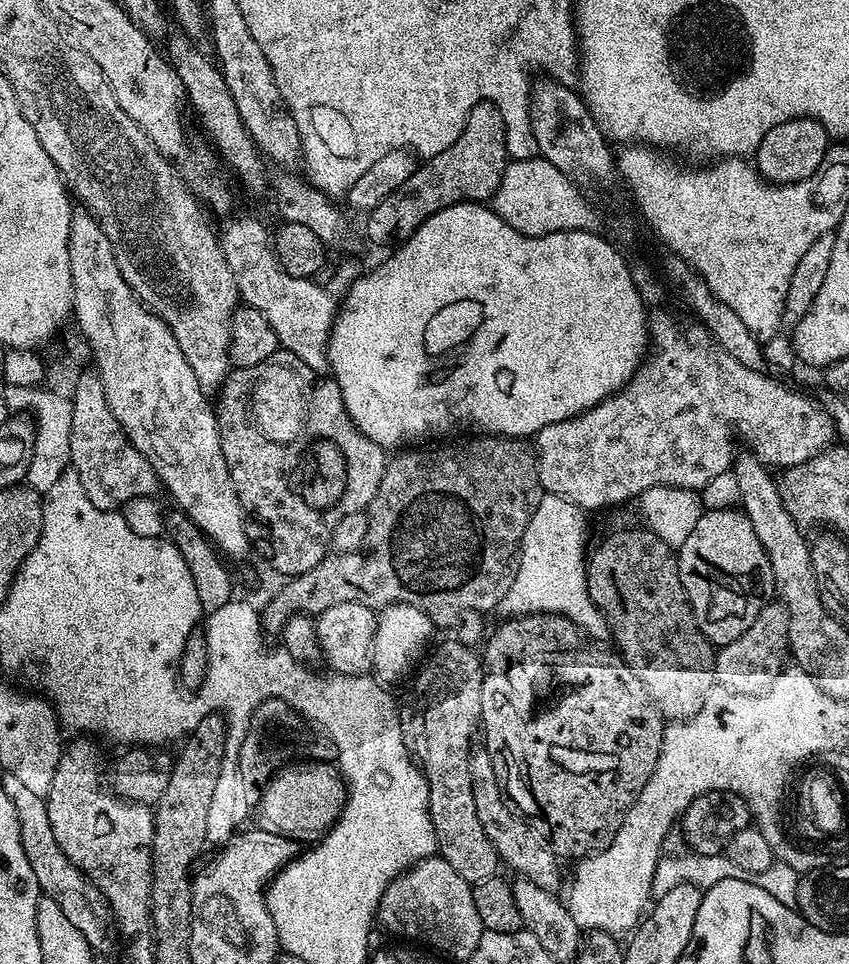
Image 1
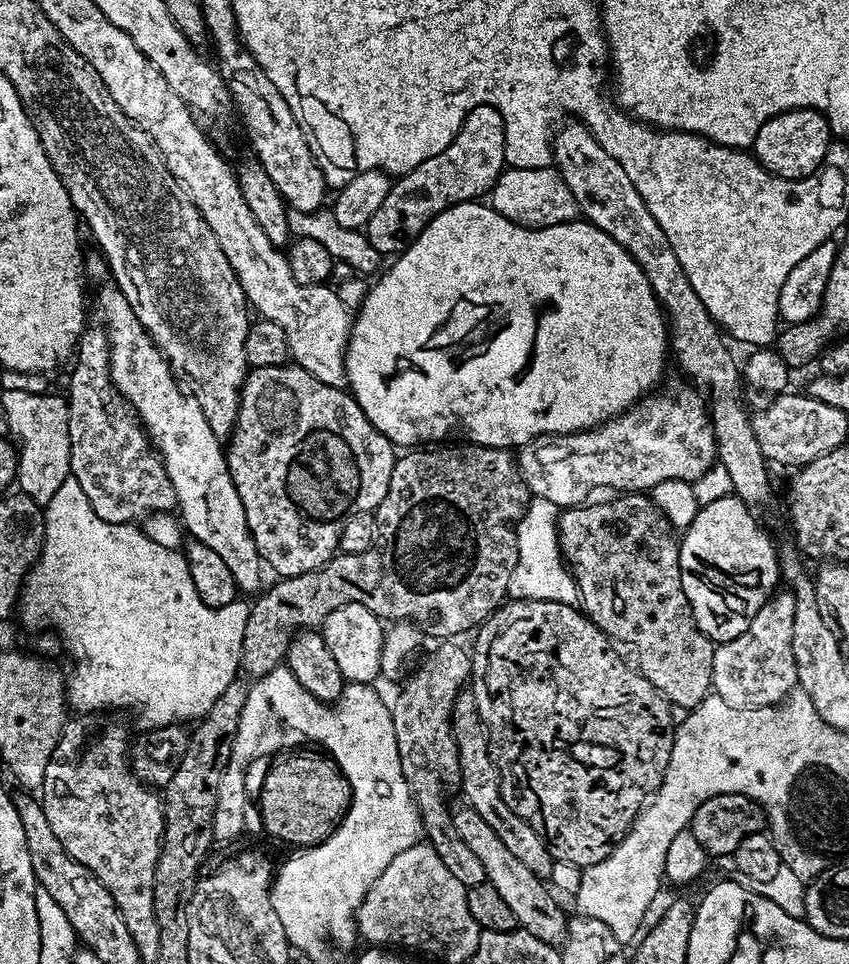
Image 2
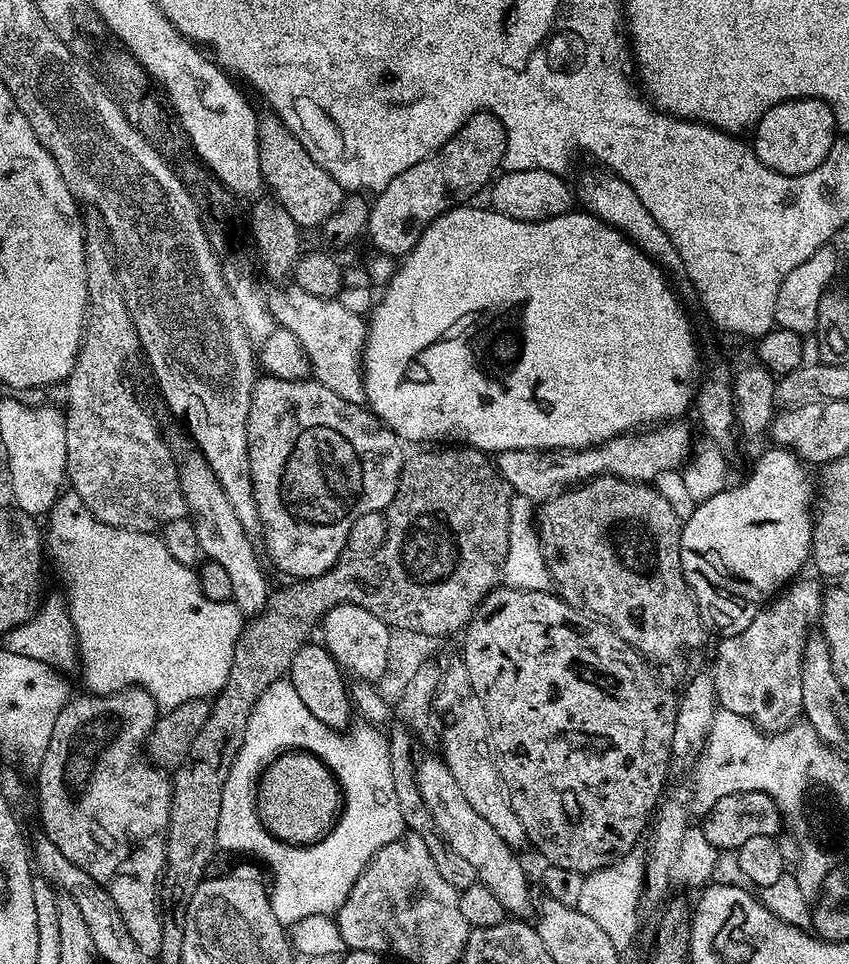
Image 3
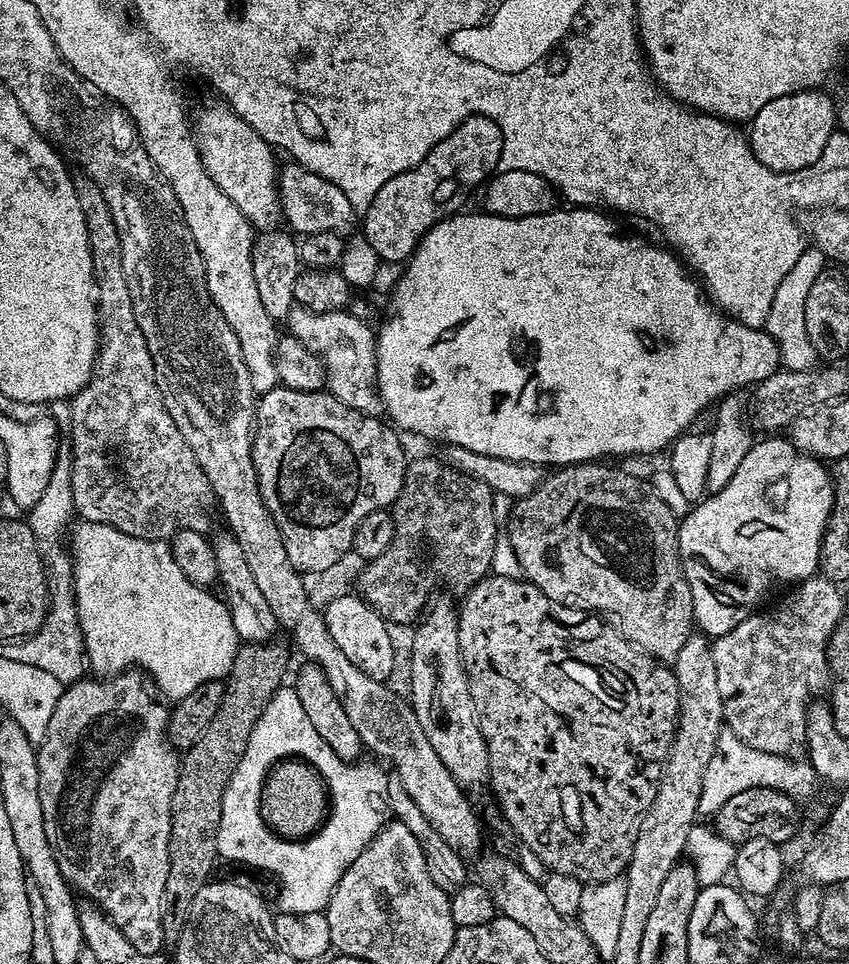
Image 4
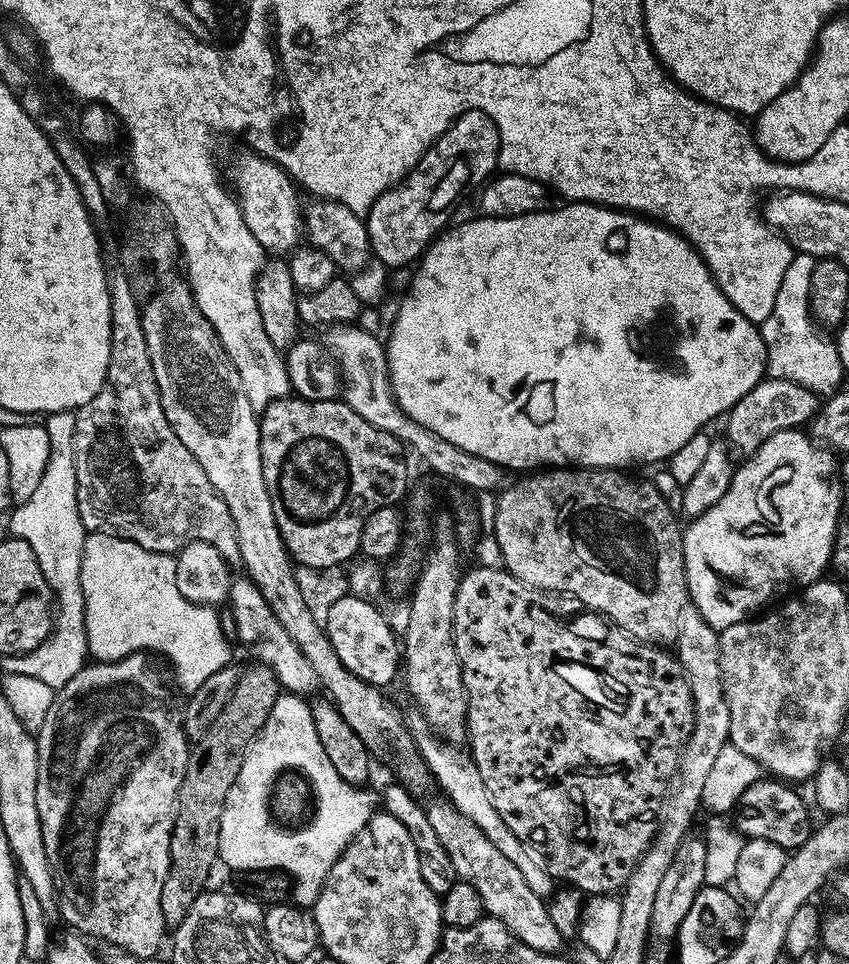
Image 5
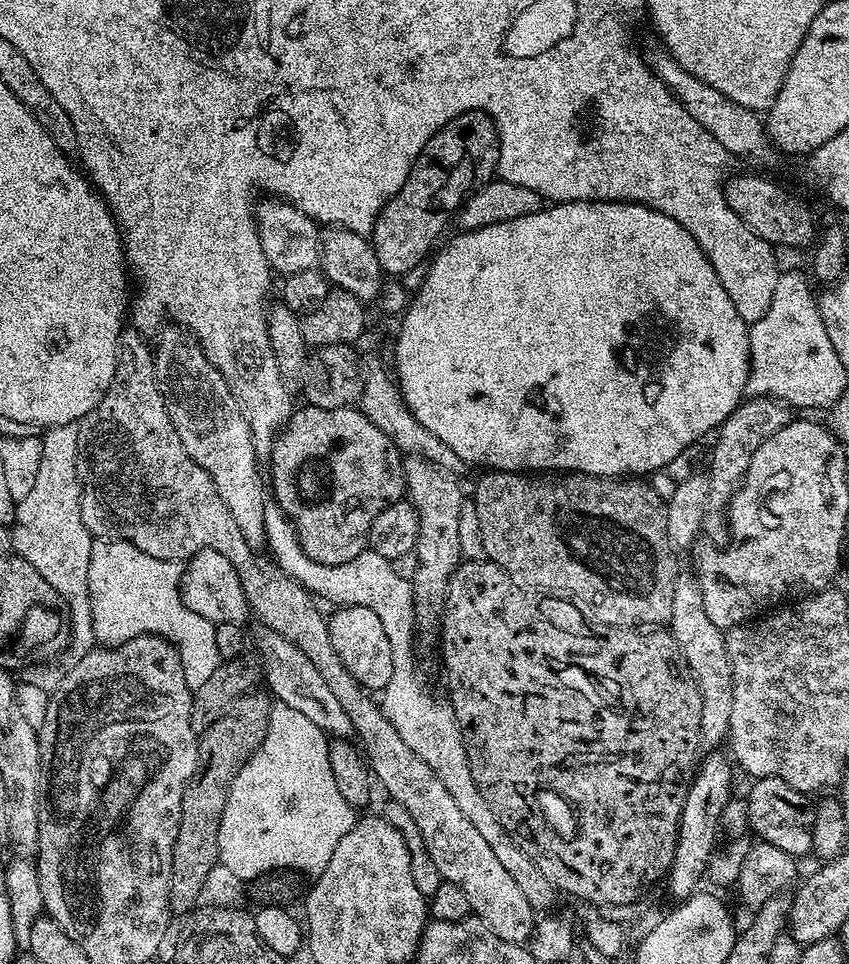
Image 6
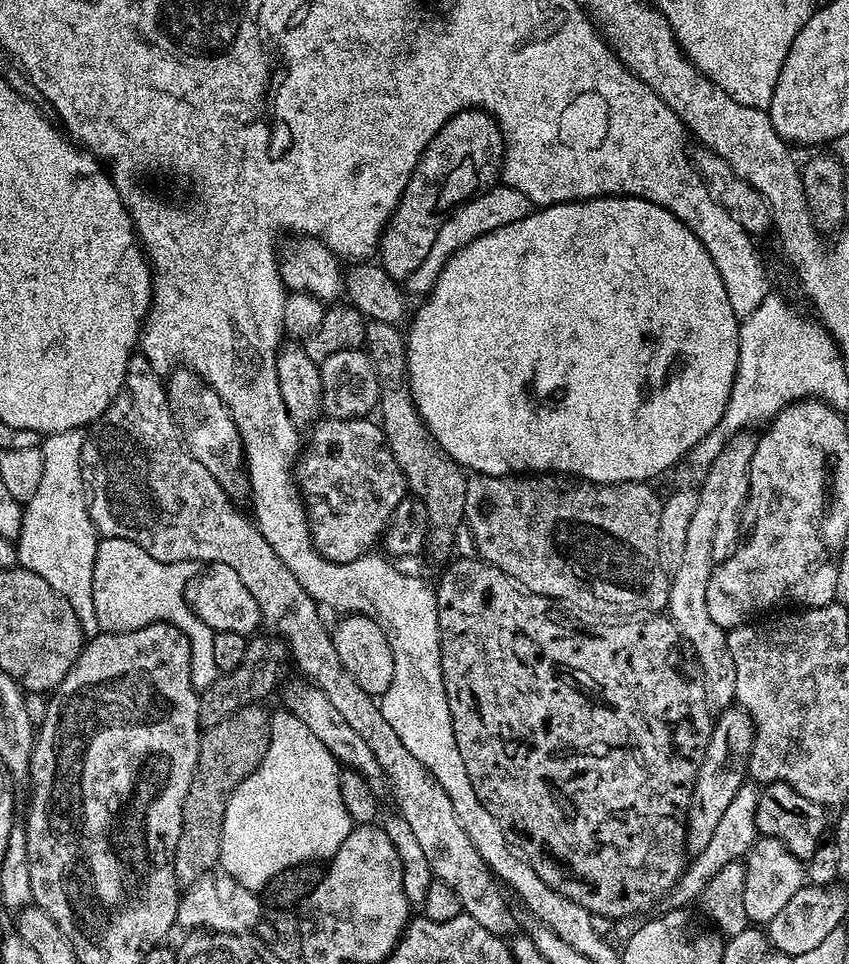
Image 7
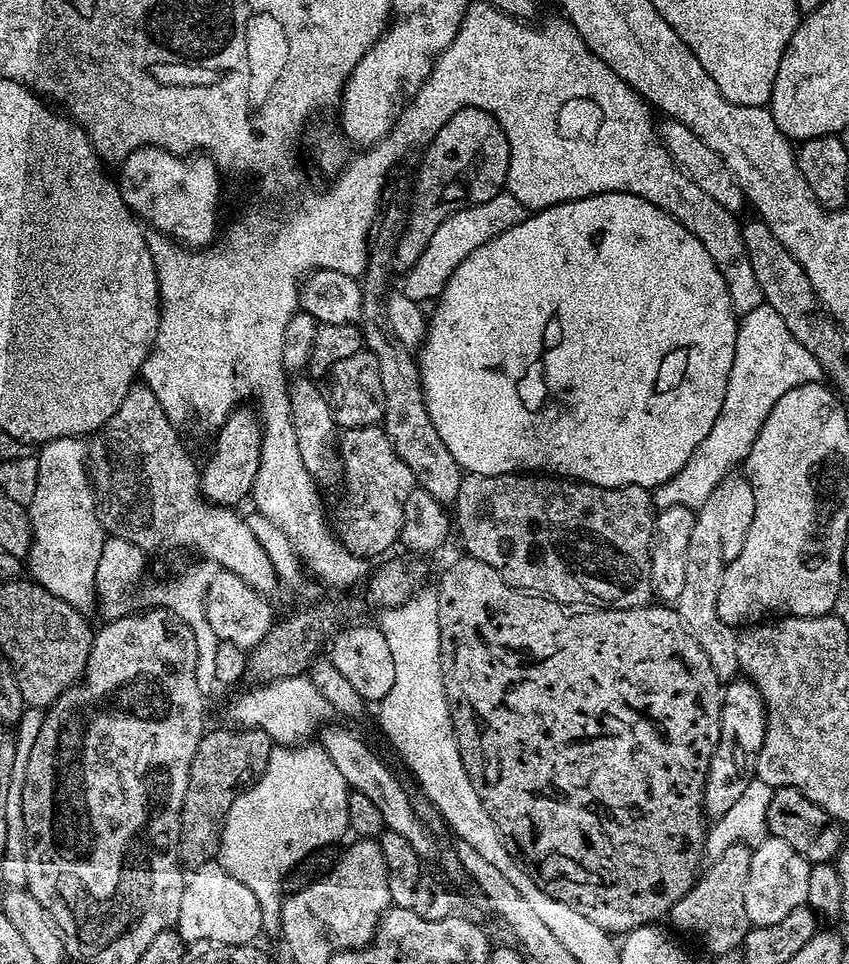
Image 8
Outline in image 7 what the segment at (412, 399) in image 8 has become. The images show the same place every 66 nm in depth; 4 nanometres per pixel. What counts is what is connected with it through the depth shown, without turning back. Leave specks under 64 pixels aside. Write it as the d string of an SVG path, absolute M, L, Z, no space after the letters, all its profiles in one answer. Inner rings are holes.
M379 322L367 325L366 351L380 387L378 423L384 429L384 438L394 454L394 462L398 462L402 470L407 491L420 499L422 506L426 506L427 551L440 556L451 550L452 543L456 540L456 527L461 527L464 519L468 476L465 469L441 450L414 406L414 398L408 385L407 349L405 337L397 325Z

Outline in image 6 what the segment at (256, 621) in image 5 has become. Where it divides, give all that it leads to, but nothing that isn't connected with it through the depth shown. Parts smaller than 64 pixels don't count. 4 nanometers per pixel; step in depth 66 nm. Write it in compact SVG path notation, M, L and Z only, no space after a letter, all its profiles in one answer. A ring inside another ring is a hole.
M265 626L257 629L255 651L260 657L262 676L266 684L268 680L267 691L279 703L298 710L298 714L306 714L306 718L310 718L310 722L314 722L314 726L318 726L329 737L351 737L353 731L350 714L342 710L342 702L334 698L334 693L330 691L330 686L326 686L322 674L318 674L314 662L310 662L310 658L306 658L306 654L302 654L302 650L298 650L298 646L294 646L294 642L290 642L282 634Z

